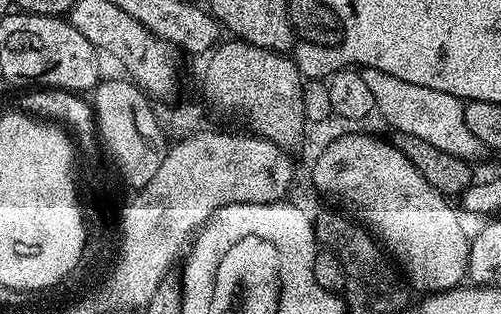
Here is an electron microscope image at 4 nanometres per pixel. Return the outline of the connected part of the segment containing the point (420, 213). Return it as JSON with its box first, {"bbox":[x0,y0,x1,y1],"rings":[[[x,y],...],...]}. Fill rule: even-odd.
{"bbox":[311,133,471,295],"rings":[[[347,133],[320,151],[311,181],[325,196],[348,205],[356,218],[363,217],[359,218],[362,224],[393,251],[412,290],[426,295],[464,284],[471,243],[459,222],[460,214],[457,209],[455,214],[454,204],[427,182],[396,144],[367,133]]]}

